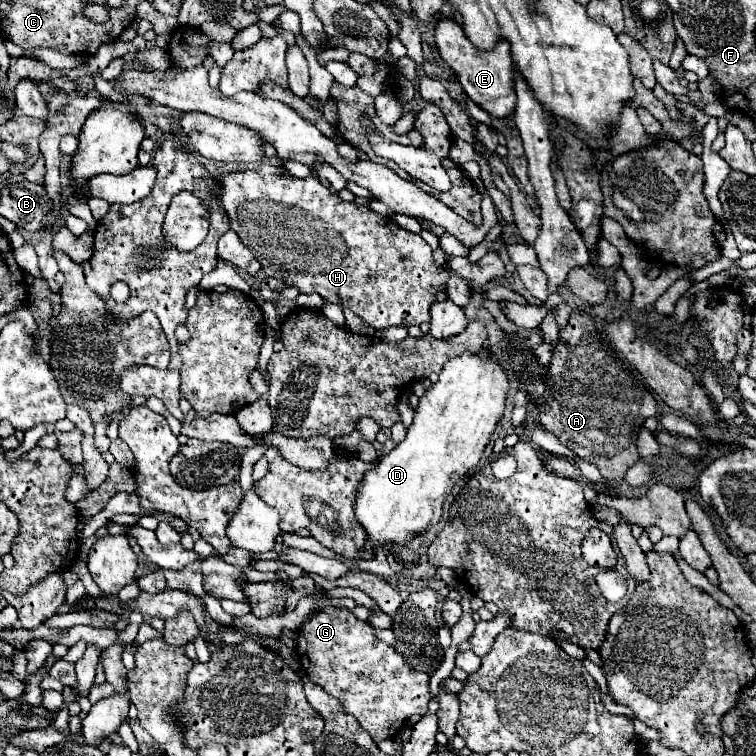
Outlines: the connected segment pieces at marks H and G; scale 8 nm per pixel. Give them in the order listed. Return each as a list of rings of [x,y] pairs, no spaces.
[[[264,162],[258,170],[226,174],[220,180],[220,192],[222,208],[230,218],[230,228],[262,264],[266,276],[298,288],[300,294],[318,292],[330,302],[340,302],[376,330],[428,322],[436,294],[446,290],[450,272],[436,266],[432,248],[418,234],[402,230],[392,218],[370,210],[366,204],[340,200],[320,184],[316,176],[296,178],[286,168]]]
[[[324,606],[322,610],[314,610],[298,630],[296,652],[308,678],[342,700],[344,708],[358,718],[376,744],[392,738],[410,716],[424,716],[428,712],[428,672],[410,668],[404,656],[376,638],[368,622],[358,620],[346,608]]]

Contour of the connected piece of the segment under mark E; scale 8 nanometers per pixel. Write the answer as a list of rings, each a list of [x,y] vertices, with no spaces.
[[[452,18],[438,20],[436,28],[434,28],[434,36],[436,36],[436,46],[440,50],[440,56],[456,72],[468,98],[472,102],[476,102],[478,106],[482,106],[492,116],[498,116],[498,118],[510,116],[516,106],[514,62],[512,62],[512,54],[510,54],[510,42],[498,40],[492,50],[478,50],[464,34],[464,28]]]

